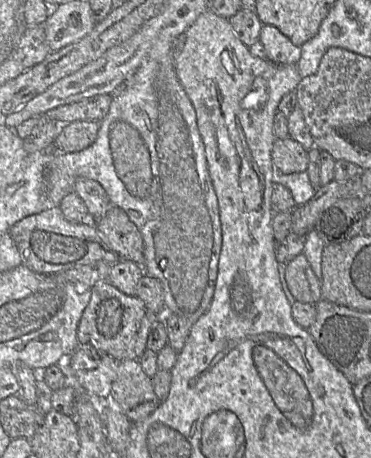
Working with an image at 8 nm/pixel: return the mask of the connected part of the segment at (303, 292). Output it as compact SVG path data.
M303 253L287 264L285 279L296 301L315 305L321 300L321 281L314 274Z

